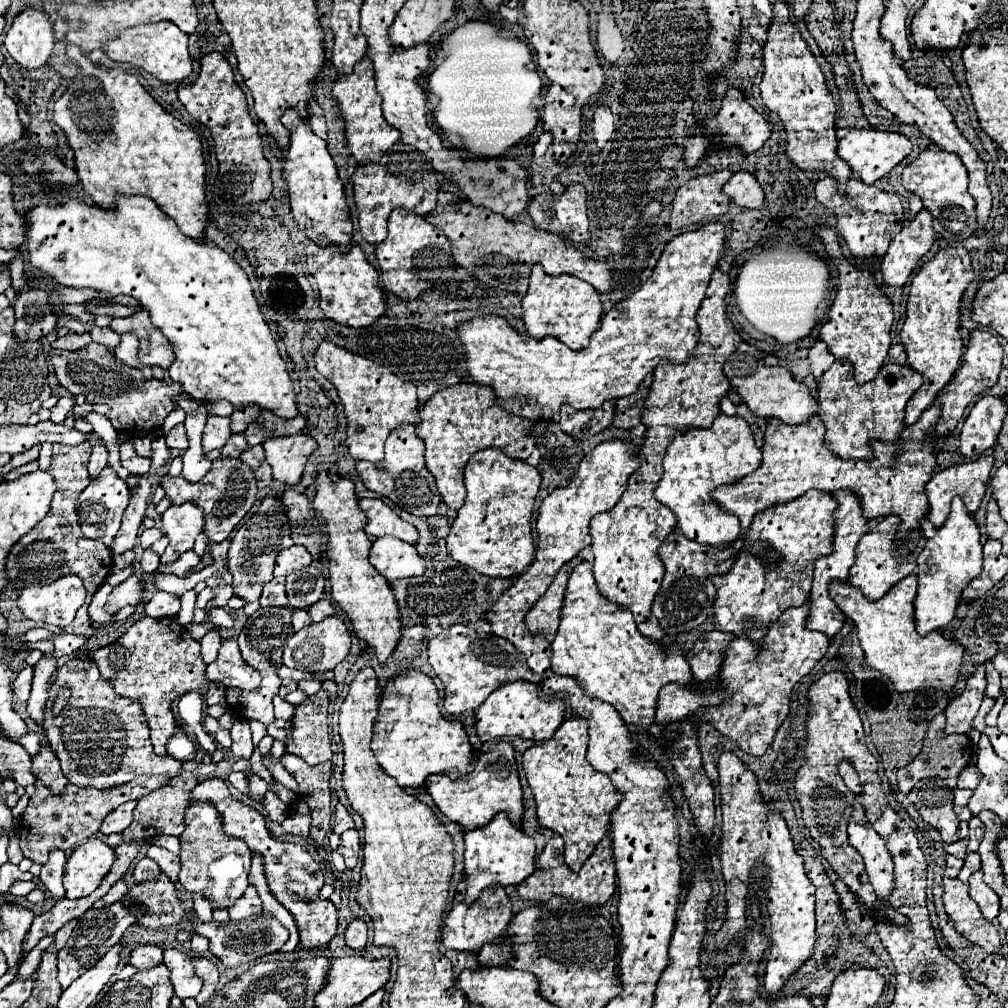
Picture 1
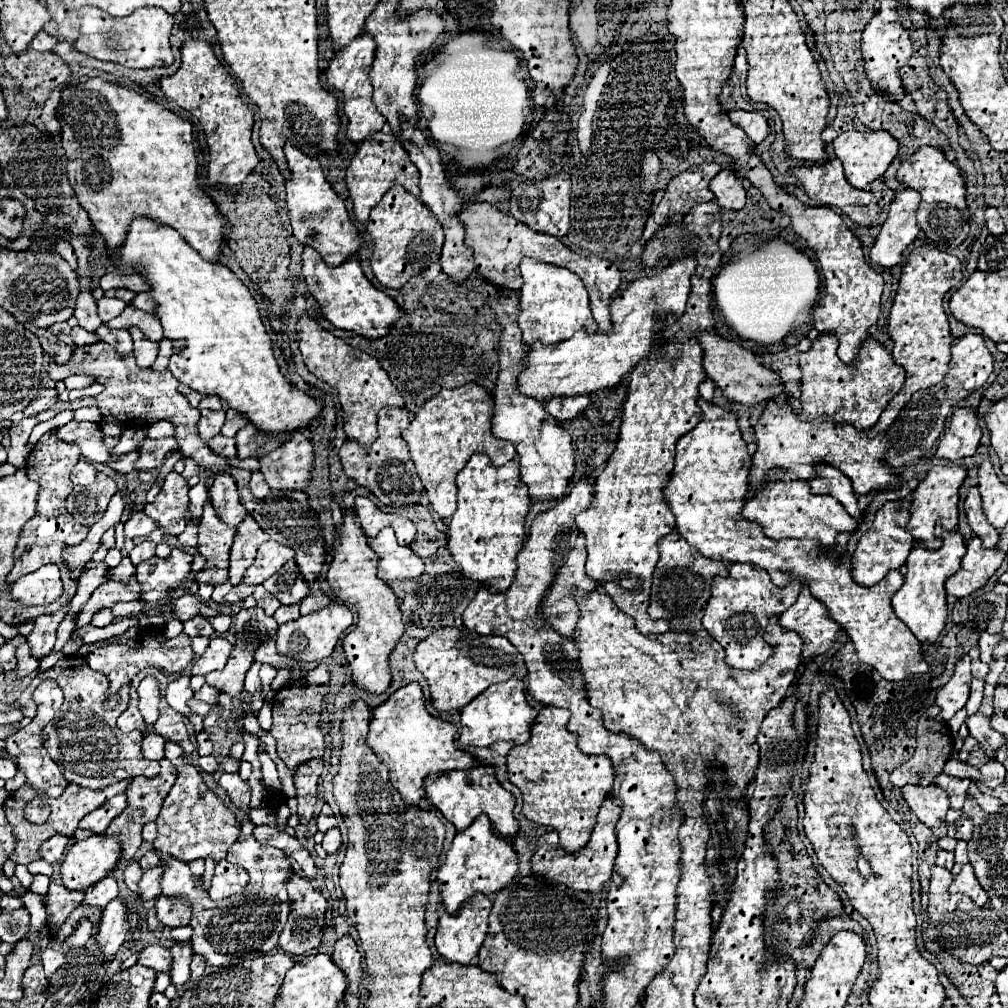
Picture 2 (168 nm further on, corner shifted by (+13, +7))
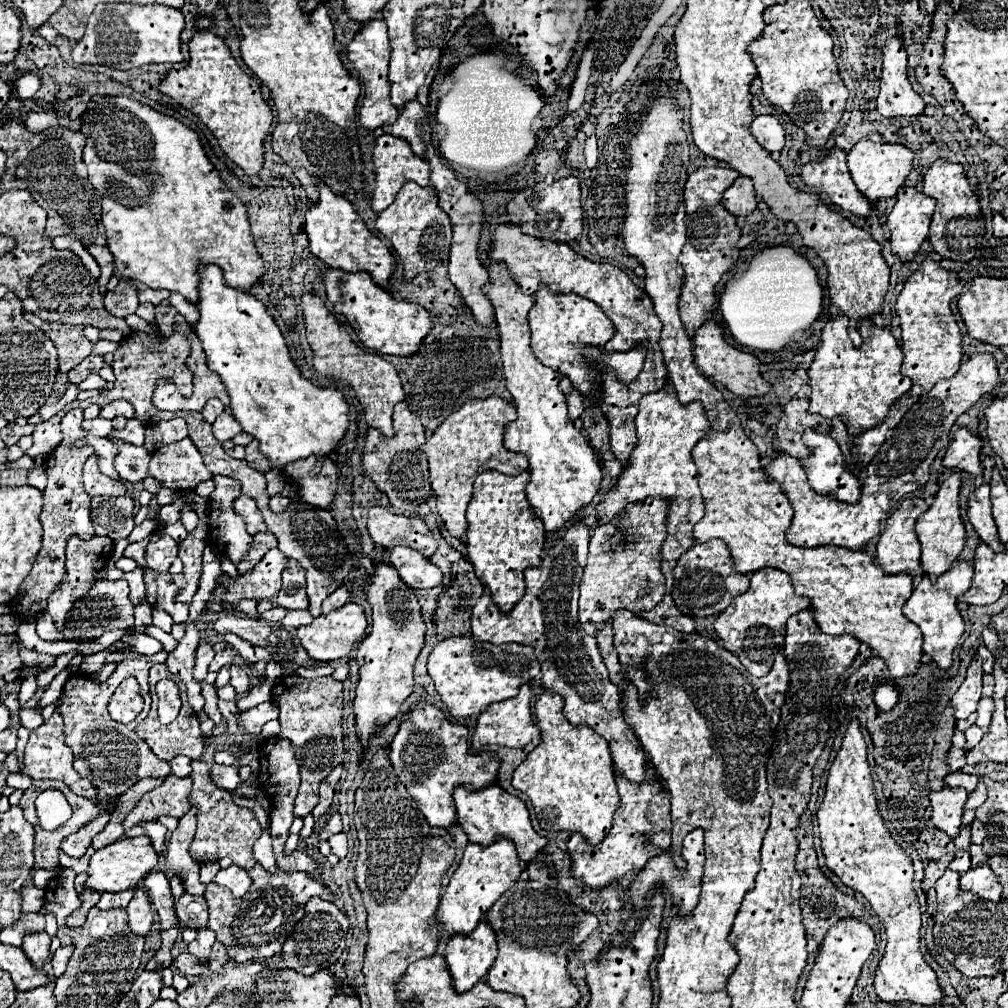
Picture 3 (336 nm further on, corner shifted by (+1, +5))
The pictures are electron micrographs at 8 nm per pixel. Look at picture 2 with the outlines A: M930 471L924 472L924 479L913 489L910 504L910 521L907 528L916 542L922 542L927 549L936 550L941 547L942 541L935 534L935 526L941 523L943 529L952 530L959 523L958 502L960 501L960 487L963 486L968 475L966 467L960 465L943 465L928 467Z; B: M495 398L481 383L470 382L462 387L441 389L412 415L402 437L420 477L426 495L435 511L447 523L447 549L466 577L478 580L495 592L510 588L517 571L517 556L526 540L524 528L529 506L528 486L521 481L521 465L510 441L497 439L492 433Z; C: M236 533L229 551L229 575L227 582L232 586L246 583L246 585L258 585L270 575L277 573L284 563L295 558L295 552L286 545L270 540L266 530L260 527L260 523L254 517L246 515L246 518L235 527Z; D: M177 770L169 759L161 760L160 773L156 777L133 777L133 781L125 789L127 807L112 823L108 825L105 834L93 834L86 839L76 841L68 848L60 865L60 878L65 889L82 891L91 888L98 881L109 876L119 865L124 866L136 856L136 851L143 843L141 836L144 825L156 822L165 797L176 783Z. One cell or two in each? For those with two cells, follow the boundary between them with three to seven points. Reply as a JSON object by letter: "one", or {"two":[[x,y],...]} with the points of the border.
{"A":"one","B":{"two":[[516,457],[495,465],[483,452],[474,452],[454,478],[456,508],[447,523]]},"C":{"two":[[269,540],[266,540],[257,549],[255,558],[245,571],[241,582]]},"D":{"two":[[105,835],[115,836],[119,840],[119,864]]}}

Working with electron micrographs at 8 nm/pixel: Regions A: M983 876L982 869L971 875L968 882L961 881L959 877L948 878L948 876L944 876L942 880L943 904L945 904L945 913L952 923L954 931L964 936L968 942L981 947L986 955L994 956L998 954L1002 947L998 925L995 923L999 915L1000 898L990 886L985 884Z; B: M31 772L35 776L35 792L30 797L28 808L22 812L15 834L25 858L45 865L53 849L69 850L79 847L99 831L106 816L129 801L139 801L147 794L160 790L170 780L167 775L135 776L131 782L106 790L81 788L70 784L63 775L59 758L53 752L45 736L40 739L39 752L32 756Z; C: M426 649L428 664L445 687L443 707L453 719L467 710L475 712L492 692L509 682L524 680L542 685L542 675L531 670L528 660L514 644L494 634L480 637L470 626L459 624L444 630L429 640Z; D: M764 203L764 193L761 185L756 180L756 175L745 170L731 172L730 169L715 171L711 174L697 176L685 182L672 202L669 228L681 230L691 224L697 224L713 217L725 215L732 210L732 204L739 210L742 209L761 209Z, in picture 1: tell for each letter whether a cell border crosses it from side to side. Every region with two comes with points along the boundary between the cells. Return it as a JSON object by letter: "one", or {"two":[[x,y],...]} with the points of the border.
{"A":{"two":[[968,882],[968,895],[977,904],[982,915],[994,922]]},"B":{"two":[[36,781],[39,780],[53,794],[57,795],[64,792],[65,786],[69,782]]},"C":"one","D":{"two":[[734,173],[722,186],[722,191],[728,197],[731,204]]}}

